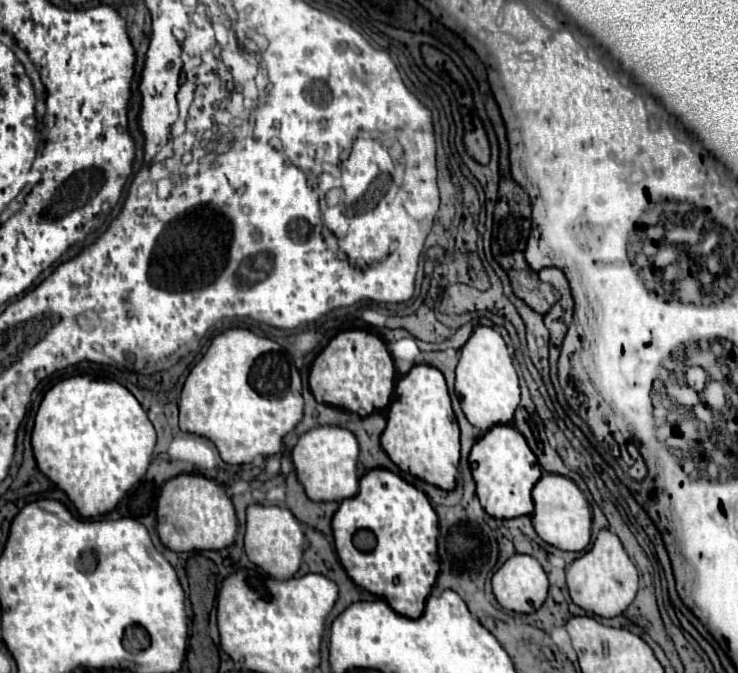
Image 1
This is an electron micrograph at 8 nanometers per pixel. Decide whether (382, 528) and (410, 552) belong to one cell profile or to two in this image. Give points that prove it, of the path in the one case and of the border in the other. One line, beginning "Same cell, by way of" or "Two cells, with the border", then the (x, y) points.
Same cell, by way of (391, 546)

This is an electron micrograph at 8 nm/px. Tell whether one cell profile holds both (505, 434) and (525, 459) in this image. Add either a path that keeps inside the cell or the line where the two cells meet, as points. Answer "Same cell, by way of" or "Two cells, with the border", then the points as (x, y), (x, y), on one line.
Same cell, by way of (517, 446)

